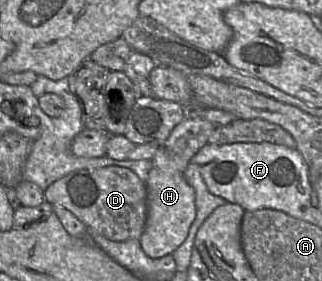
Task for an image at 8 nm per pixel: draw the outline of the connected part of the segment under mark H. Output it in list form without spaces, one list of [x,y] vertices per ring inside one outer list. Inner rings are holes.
[[[186,117],[158,147],[146,181],[147,219],[140,237],[145,254],[161,258],[172,254],[186,239],[196,217],[195,190],[188,184],[184,173],[191,158],[204,147],[216,127],[203,118]]]

